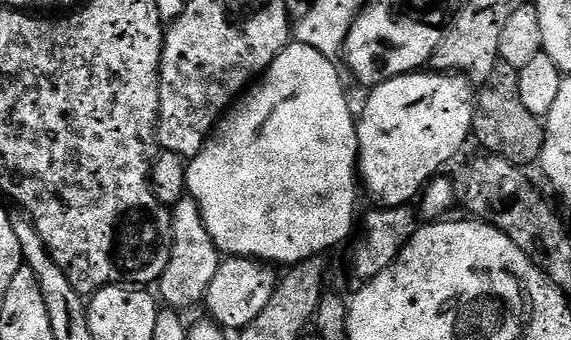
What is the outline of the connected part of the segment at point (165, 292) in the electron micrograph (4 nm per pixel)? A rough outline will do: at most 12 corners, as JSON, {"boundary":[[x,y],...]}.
{"boundary":[[194,198],[172,208],[167,307],[199,305],[220,251]]}

